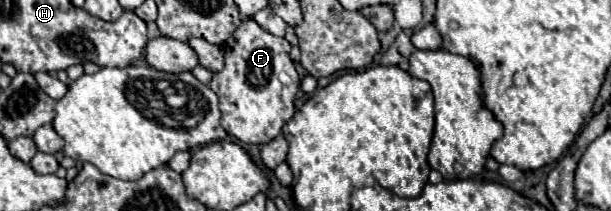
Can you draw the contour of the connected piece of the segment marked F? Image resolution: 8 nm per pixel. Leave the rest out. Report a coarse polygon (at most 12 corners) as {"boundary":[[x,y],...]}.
{"boundary":[[245,19],[209,87],[223,129],[265,145],[293,117],[287,39]]}

